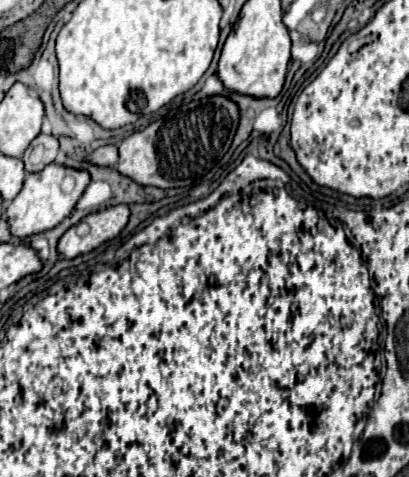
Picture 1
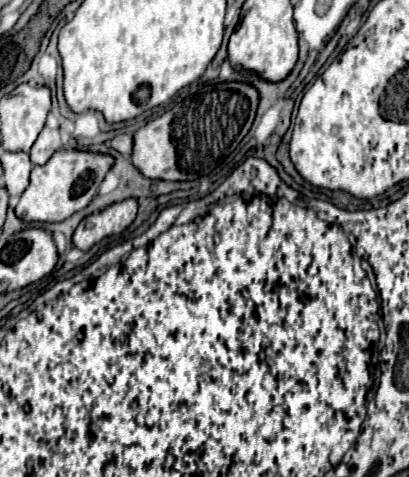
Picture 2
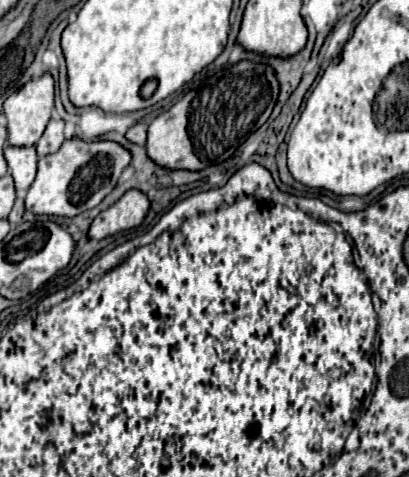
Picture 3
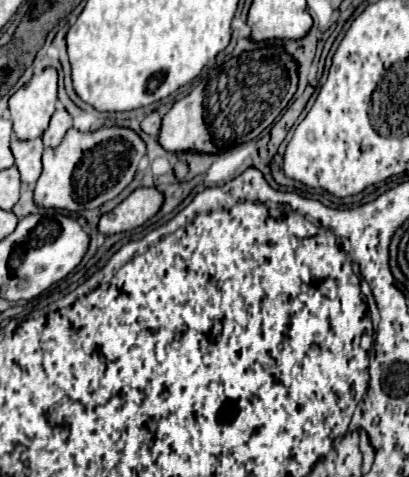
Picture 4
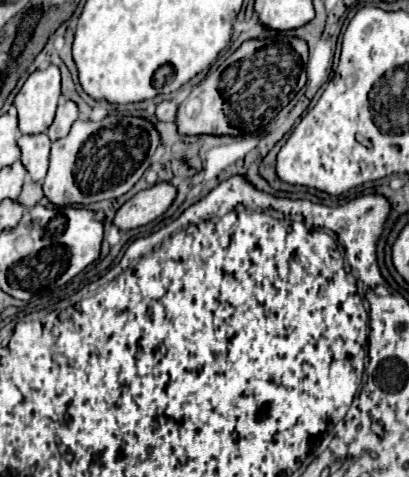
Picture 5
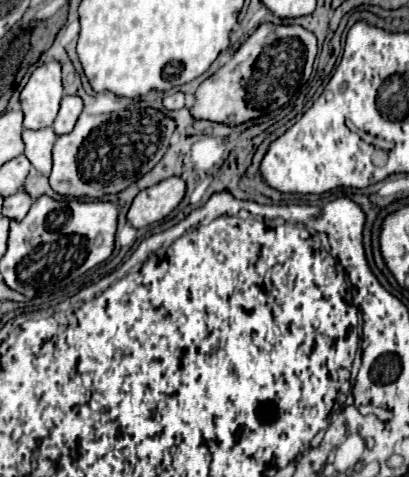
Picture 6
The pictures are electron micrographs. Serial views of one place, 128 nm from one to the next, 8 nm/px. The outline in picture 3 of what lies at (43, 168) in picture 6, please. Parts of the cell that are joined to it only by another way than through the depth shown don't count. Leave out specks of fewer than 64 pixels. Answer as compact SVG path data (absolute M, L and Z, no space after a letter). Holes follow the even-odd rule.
M6 146L4 158L12 170L18 196L26 194L36 178L36 146Z

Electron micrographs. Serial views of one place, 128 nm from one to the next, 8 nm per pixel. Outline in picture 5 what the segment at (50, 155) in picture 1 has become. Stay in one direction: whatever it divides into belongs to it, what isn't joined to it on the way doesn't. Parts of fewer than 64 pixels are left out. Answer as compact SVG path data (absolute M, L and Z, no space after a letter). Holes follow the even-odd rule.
M60 98L58 110L56 110L56 118L54 118L52 126L48 128L50 140L64 138L70 132L70 128L72 128L72 124L74 124L76 118L78 118L78 106L76 106L76 102L72 102L68 98Z

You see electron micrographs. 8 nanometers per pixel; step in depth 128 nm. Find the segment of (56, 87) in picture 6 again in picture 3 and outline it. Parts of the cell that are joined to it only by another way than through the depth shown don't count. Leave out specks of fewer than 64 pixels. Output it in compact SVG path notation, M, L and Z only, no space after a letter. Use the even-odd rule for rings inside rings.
M50 72L26 82L4 102L8 140L12 146L32 146L40 140L54 108L54 78Z

